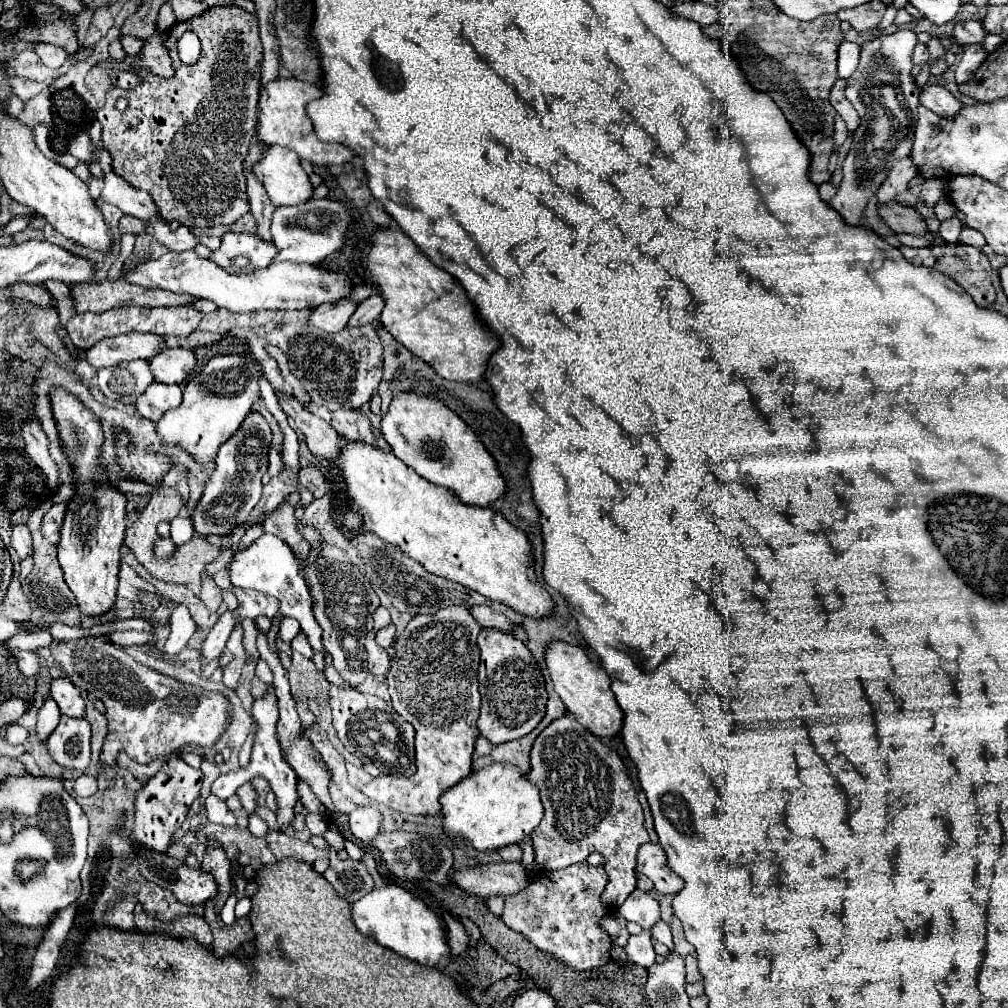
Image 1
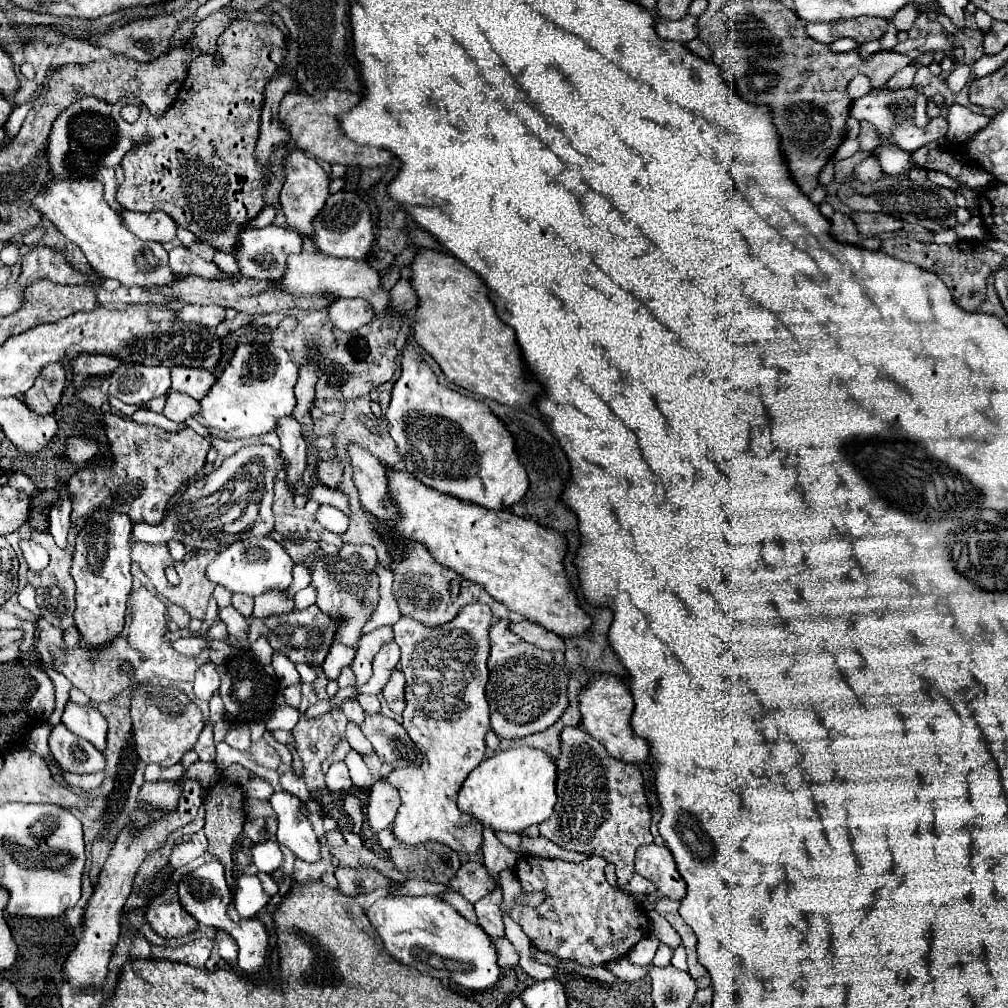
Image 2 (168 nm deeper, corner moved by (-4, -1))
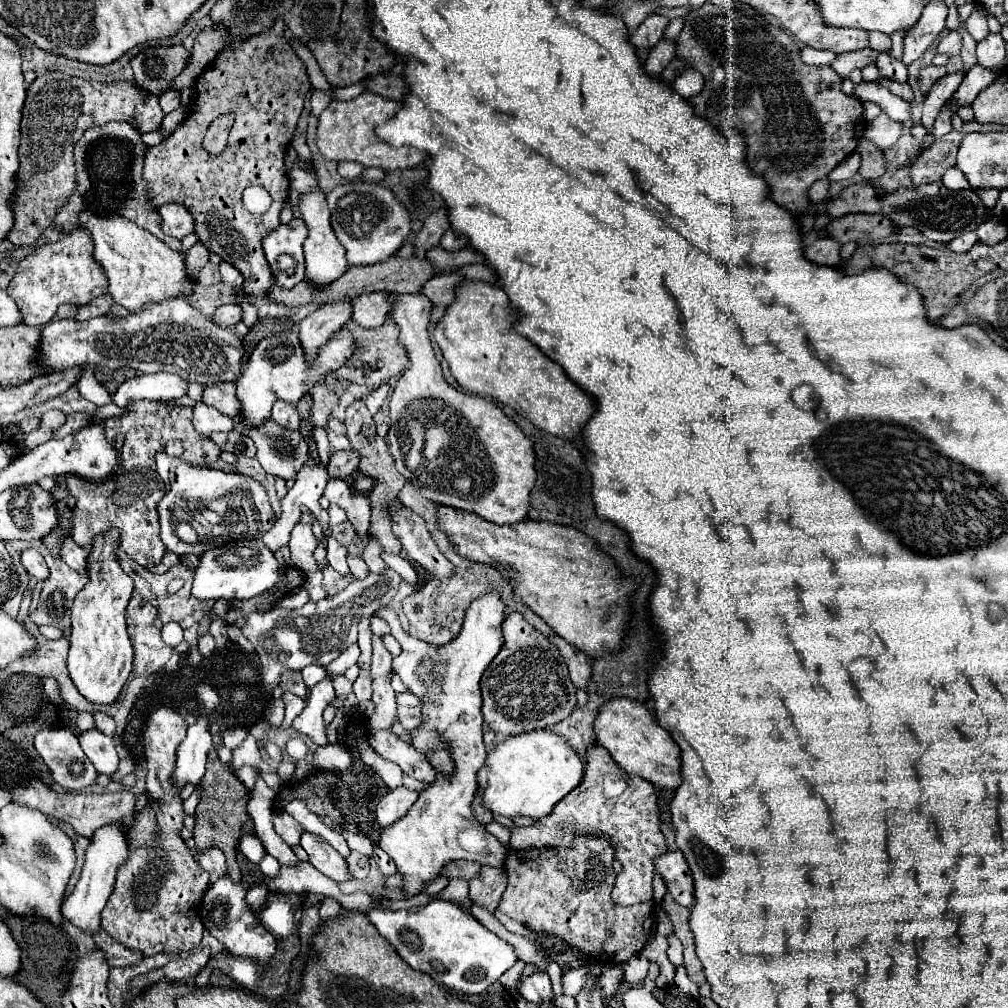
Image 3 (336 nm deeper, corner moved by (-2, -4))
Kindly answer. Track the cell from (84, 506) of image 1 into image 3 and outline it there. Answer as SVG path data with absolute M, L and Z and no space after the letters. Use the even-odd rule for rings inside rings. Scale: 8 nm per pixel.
M111 529L107 533L101 533L93 537L91 553L89 553L89 581L87 585L77 593L73 607L71 607L71 637L69 637L69 659L67 669L69 677L73 679L75 687L79 689L85 699L91 703L115 703L123 691L123 685L127 683L127 677L131 673L131 661L133 661L133 647L129 641L127 625L125 625L125 607L129 603L131 591L133 591L133 579L121 569L119 557L119 531Z

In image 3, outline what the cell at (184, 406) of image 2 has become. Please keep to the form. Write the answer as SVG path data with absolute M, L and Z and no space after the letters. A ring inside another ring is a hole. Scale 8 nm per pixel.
M197 401L193 407L193 427L201 433L213 433L213 431L231 431L233 419L219 413L217 409L209 409L209 405Z

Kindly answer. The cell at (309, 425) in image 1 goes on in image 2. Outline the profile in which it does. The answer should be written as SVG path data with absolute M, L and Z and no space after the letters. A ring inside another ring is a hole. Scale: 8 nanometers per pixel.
M349 446L349 458L353 464L353 482L359 488L363 508L379 520L397 522L399 508L389 500L387 466L361 446Z

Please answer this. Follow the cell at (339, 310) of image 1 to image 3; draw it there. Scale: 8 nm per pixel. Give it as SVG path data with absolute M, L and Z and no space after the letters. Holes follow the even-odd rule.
M383 291L367 293L351 301L351 321L365 329L385 323L385 311L387 311L387 305L385 305Z

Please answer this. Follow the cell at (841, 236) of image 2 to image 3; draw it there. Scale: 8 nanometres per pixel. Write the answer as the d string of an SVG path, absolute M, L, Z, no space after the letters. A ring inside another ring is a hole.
M825 235L825 237L815 239L813 247L805 249L805 257L813 263L823 263L823 265L837 267L837 265L841 265L839 251L841 251L839 241L835 241L831 235Z

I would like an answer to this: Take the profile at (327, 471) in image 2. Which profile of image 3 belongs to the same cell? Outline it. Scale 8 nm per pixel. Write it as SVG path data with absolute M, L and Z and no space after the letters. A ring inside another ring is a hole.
M337 451L331 455L327 463L327 471L331 479L347 479L355 473L359 465L359 457L353 451Z

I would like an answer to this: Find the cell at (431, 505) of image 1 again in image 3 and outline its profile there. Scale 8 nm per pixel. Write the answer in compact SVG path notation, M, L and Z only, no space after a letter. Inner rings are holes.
M437 507L437 529L449 537L463 559L503 571L513 585L515 601L527 605L555 635L573 647L579 647L589 657L619 649L627 623L625 605L635 585L619 577L611 557L603 555L585 533L531 519L497 525L453 507Z

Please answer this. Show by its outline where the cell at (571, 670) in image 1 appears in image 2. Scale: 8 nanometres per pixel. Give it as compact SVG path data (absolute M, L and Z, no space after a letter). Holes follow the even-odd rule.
M597 674L593 680L591 680L591 686L585 686L579 694L579 708L581 708L581 714L583 714L583 722L581 726L595 738L599 740L607 752L621 760L621 762L627 762L627 764L653 764L651 762L651 750L649 750L649 742L641 736L637 736L631 728L631 714L633 714L633 708L635 708L635 702L633 702L633 696L631 692L627 690L627 686L623 684L623 680L619 680L617 676L611 676L611 674Z

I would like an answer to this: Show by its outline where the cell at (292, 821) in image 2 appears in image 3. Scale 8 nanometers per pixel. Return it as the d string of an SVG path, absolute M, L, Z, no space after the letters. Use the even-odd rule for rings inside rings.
M303 833L299 845L305 849L305 853L307 853L307 857L309 857L309 863L311 863L317 871L321 871L321 873L327 875L329 879L333 879L335 883L341 883L341 881L351 879L349 873L347 873L345 859L343 859L325 839L321 839L319 835Z

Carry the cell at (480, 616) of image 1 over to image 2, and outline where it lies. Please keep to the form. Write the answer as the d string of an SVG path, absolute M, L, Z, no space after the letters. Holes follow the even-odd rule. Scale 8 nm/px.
M523 620L523 622L513 622L511 624L511 630L525 642L537 646L537 648L543 648L547 652L565 652L565 646L563 646L563 638L559 638L557 634L545 630L543 626L535 624L535 622L529 622L529 620Z

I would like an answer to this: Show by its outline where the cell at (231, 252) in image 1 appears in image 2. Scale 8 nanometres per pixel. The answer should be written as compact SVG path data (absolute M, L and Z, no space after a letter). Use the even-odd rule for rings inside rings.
M265 226L265 228L247 228L241 232L239 238L239 248L235 252L235 258L239 262L241 274L243 276L253 276L259 280L267 278L279 278L283 274L283 266L287 266L287 256L289 254L299 254L301 252L303 238L295 230L283 228L283 226Z

